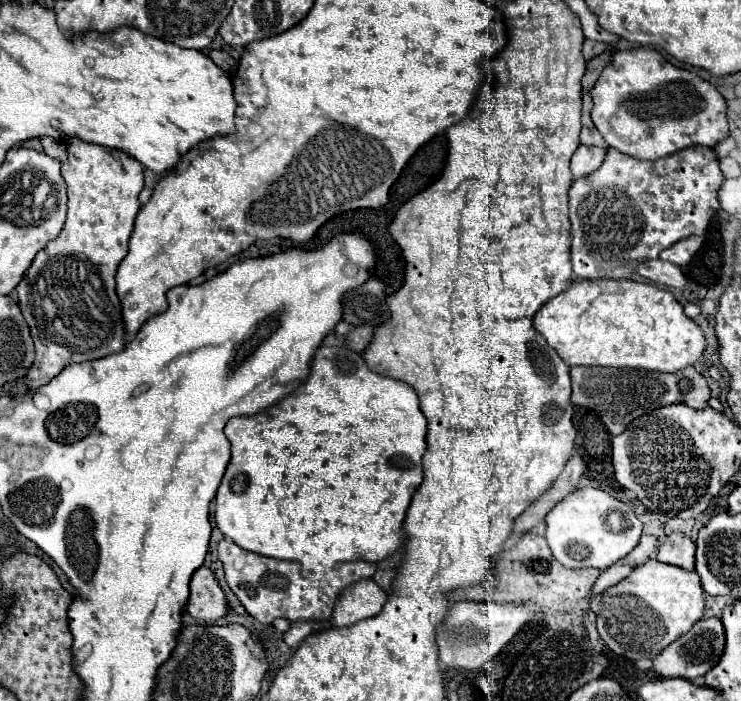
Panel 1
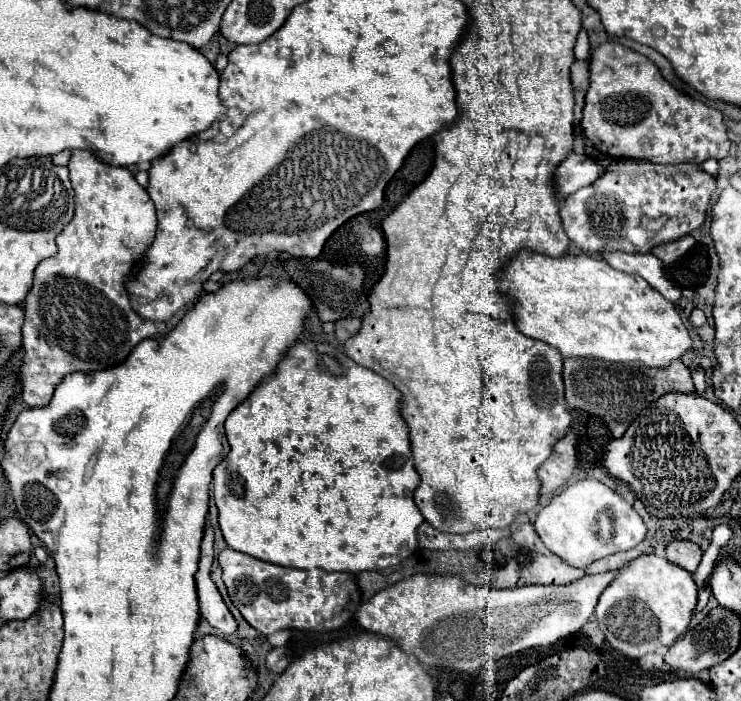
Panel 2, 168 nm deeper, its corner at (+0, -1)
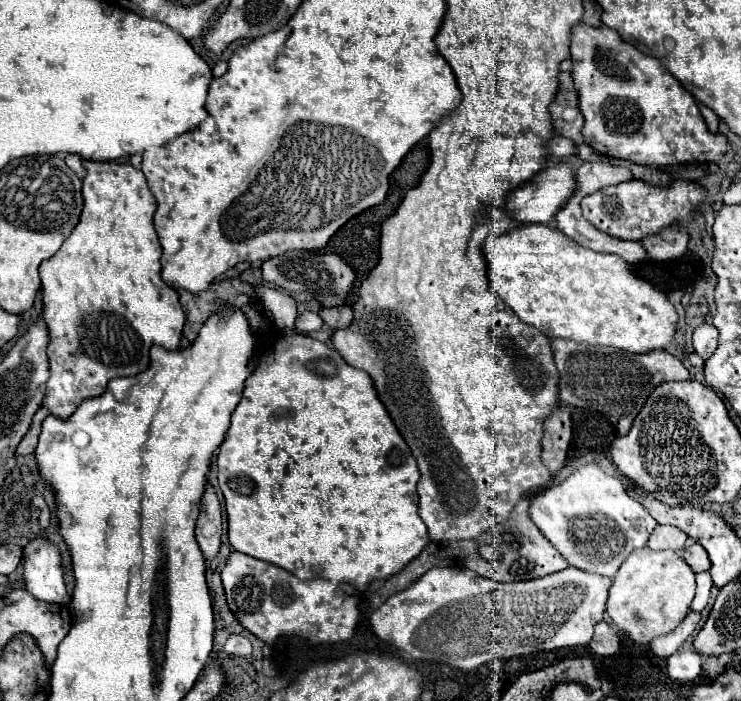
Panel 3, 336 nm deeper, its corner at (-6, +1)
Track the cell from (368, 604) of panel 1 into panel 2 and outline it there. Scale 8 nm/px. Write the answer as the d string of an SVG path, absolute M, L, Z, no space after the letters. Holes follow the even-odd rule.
M604 572L594 576L584 576L572 586L522 586L512 590L488 590L480 586L462 584L458 576L424 576L416 574L392 588L380 590L370 600L366 600L356 612L356 620L362 628L386 634L394 638L404 650L416 654L424 666L444 666L460 672L474 674L484 664L510 656L514 652L548 646L568 634L578 632L588 618L594 614L598 596L614 580L616 572Z

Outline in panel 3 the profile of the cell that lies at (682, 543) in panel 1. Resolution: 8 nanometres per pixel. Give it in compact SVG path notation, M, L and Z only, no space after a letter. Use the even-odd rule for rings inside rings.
M694 542L692 546L688 546L688 548L682 552L682 556L684 556L686 564L688 564L694 572L704 572L704 570L710 570L710 566L712 566L706 550L704 550L698 542Z

